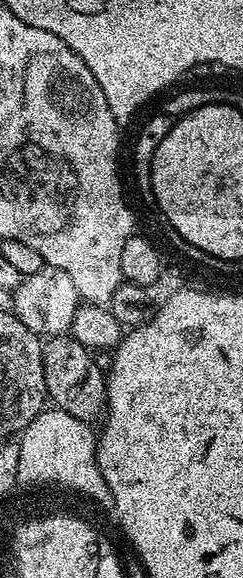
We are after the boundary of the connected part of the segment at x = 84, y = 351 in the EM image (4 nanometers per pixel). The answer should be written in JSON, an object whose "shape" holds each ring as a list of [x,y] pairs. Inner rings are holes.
{"shape":[[[68,333],[55,334],[44,341],[43,374],[46,375],[46,387],[49,400],[57,408],[70,414],[71,417],[89,423],[94,423],[99,416],[100,418],[103,416],[107,408],[108,400],[107,376],[105,370],[98,367],[93,357],[95,356],[91,353],[91,350],[78,343],[78,341]]]}

